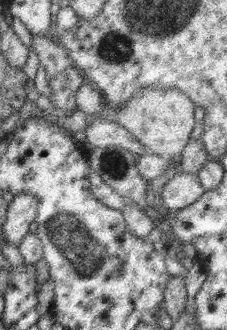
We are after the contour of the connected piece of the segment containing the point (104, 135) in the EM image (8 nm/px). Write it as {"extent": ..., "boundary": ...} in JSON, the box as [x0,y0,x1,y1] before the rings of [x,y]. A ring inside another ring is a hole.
{"extent":[86,114,146,156],"boundary":[[[99,114],[88,115],[90,121],[86,127],[86,138],[91,147],[122,147],[134,155],[142,156],[146,153],[144,145],[135,139],[122,125],[111,120],[99,119]]]}

